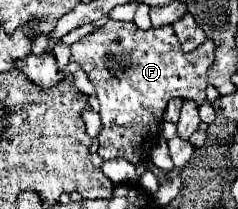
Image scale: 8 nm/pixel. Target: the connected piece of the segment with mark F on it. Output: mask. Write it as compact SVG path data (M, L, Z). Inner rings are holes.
M108 20L102 28L94 30L92 34L80 38L70 46L70 60L80 64L80 68L88 74L90 82L96 88L96 96L100 100L100 118L102 118L102 130L100 130L100 148L98 156L106 162L112 158L124 158L132 164L146 164L146 170L156 174L160 182L168 178L164 170L156 168L150 160L150 148L156 144L160 136L160 124L162 114L166 110L166 104L170 98L182 98L182 100L194 100L198 106L206 100L206 70L214 62L214 42L206 40L204 44L196 46L192 52L182 52L180 42L172 30L172 26L160 26L150 30L136 28L134 22L116 22Z

